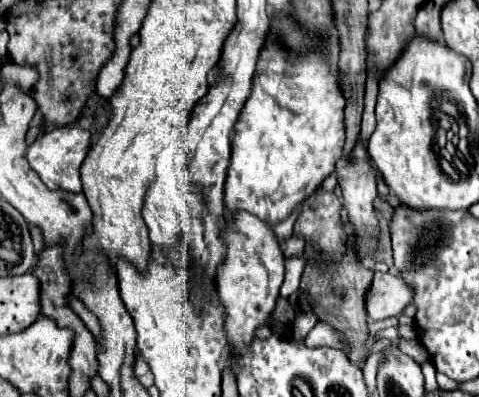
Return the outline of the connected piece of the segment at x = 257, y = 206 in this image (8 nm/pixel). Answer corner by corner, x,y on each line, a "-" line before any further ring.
269,27
265,47
261,47
261,55
257,59
251,95
245,101
245,107
235,125
231,143
231,165
225,181
225,207
231,211
249,211
275,227
281,219
289,217
289,213
297,205
301,205
327,175
335,171
345,143
345,97
341,95
339,77
337,73
333,73
333,61
329,59
329,55
325,55
323,51
309,51
309,55
301,55
301,59
293,63
293,59
289,59
285,51
281,51
281,43
273,39
271,29
273,27

